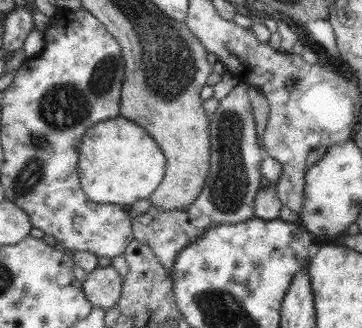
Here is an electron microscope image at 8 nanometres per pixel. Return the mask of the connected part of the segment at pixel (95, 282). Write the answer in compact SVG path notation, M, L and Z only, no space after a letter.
M112 264L108 267L99 267L87 274L84 283L87 298L105 310L111 310L119 304L126 279Z

